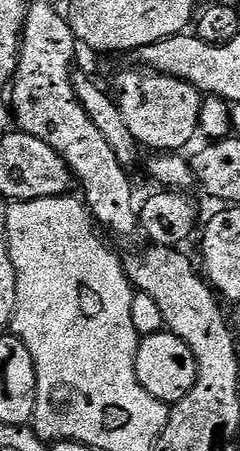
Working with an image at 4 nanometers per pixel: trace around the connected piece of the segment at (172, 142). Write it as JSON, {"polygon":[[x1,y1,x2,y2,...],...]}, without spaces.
{"polygon":[[147,69,123,71,115,79,114,94,129,133,138,141,140,148,151,153,179,153,200,134,199,118,204,96,192,83,174,79,171,75,152,73]]}

